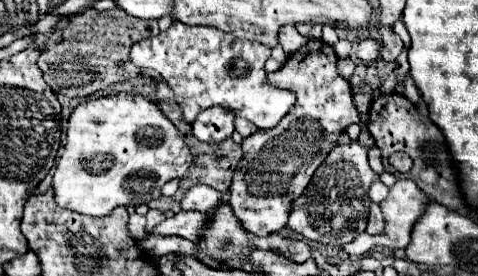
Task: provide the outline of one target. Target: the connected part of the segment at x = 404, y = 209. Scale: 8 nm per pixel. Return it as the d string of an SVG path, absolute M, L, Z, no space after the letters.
M401 179L395 181L395 185L389 189L389 195L383 203L379 203L381 211L383 211L383 219L385 219L385 231L381 235L359 235L359 239L347 243L343 247L343 251L349 257L363 257L369 249L381 245L381 247L391 247L391 249L405 249L409 245L409 235L411 235L411 227L413 223L421 217L421 213L425 211L429 197L415 185L415 181L411 179Z

